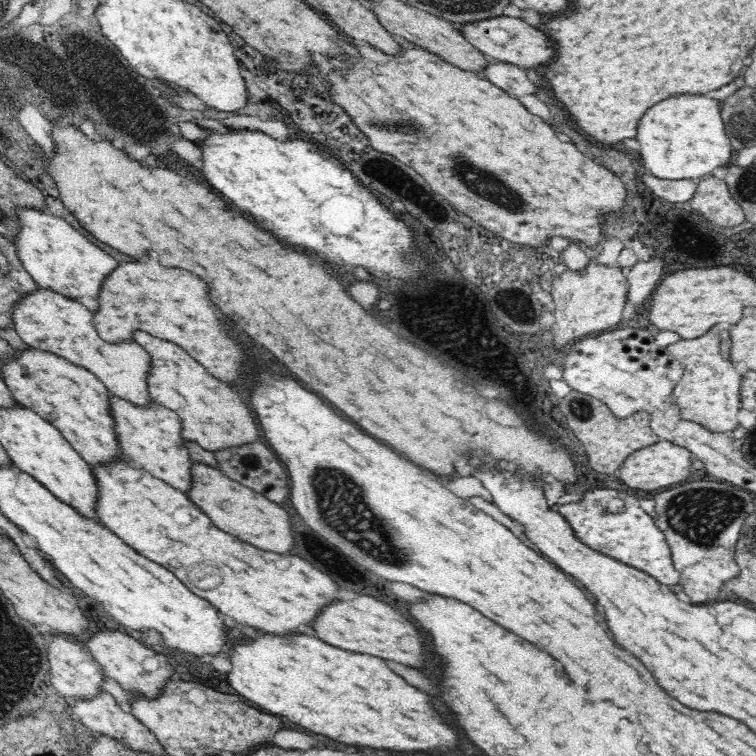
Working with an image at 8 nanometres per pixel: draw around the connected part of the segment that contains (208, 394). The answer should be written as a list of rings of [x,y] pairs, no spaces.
[[[134,332],[134,340],[148,350],[150,354],[150,374],[147,376],[148,392],[152,401],[156,401],[164,405],[164,407],[172,409],[180,417],[181,420],[181,436],[189,441],[194,441],[202,448],[208,451],[217,451],[226,447],[237,447],[249,442],[259,441],[258,424],[254,422],[254,416],[250,412],[250,408],[244,404],[244,400],[224,382],[212,378],[196,360],[192,360],[180,346],[166,342],[166,340],[158,340],[146,332]]]

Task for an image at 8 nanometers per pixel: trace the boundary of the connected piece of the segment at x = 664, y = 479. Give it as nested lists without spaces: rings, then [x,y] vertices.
[[[658,441],[632,455],[626,457],[626,462],[620,468],[618,484],[638,488],[638,490],[654,490],[658,492],[662,488],[670,488],[674,485],[684,483],[693,476],[692,454],[689,450],[678,444],[668,441]]]

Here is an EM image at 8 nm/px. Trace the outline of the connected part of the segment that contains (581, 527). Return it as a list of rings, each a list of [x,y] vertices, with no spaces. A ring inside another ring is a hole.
[[[594,488],[584,494],[582,502],[564,504],[558,506],[558,510],[574,529],[576,538],[590,549],[638,568],[662,584],[668,586],[679,584],[680,573],[674,568],[672,551],[664,533],[634,496],[610,488]]]

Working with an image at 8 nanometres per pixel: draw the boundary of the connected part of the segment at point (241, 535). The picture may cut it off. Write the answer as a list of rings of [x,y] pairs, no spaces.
[[[206,464],[192,465],[192,488],[188,498],[209,516],[213,525],[264,551],[286,554],[292,550],[292,530],[288,512],[262,493],[243,486],[224,475],[219,469]]]

